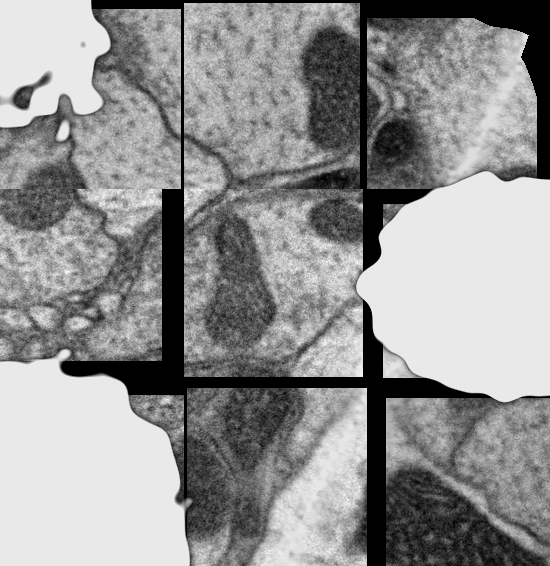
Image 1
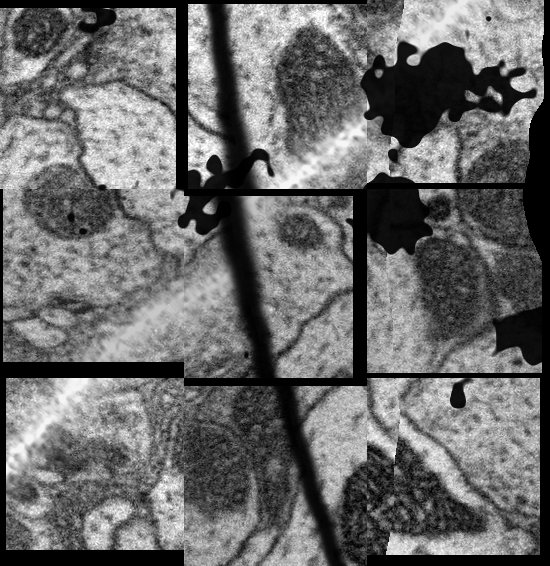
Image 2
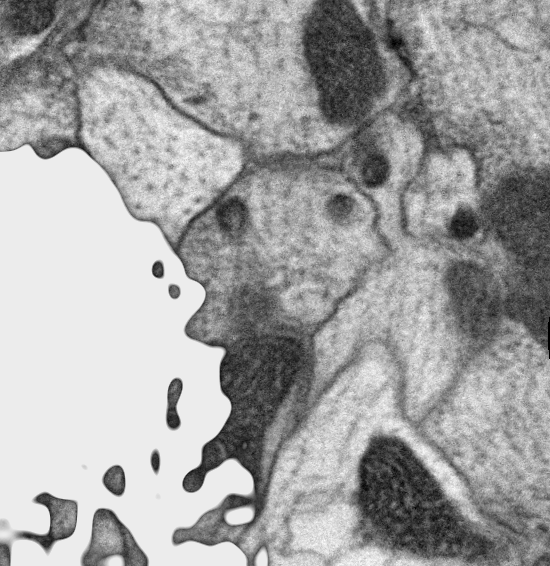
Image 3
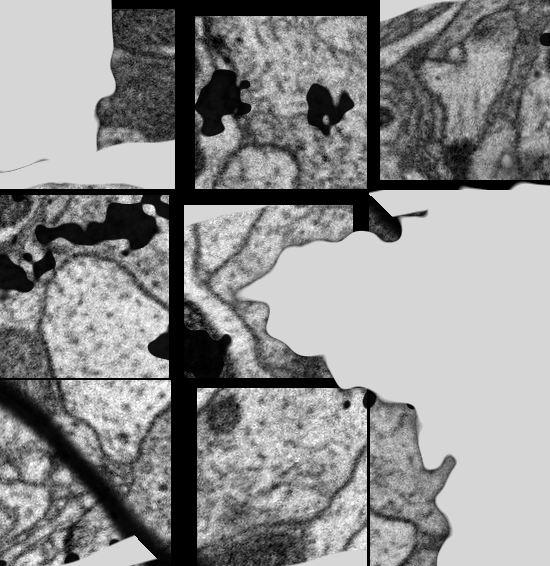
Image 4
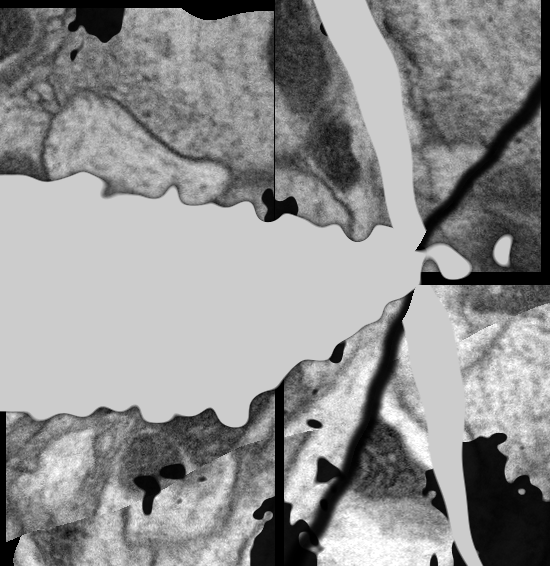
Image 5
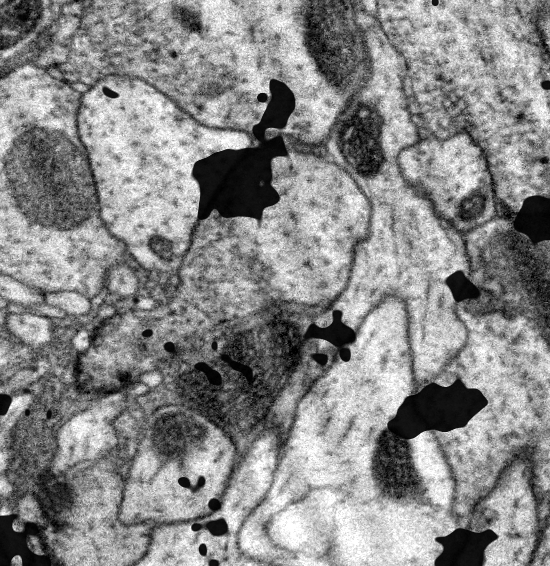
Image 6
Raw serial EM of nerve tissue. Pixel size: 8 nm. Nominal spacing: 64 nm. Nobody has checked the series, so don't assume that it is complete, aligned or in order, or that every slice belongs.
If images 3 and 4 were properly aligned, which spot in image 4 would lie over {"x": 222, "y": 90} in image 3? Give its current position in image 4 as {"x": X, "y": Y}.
{"x": 393, "y": 474}

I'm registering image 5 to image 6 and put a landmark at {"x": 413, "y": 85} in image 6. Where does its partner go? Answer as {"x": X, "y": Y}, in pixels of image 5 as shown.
{"x": 418, "y": 81}

